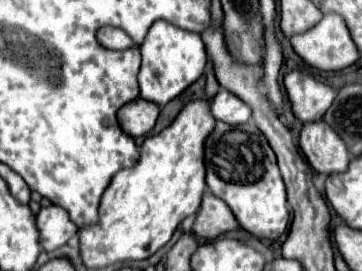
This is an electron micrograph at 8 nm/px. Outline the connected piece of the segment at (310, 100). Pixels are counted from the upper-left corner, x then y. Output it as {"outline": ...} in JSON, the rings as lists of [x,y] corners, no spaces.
{"outline":[[[291,71],[283,77],[283,85],[293,115],[303,123],[319,121],[335,99],[335,91],[329,85],[315,81],[307,73]]]}

